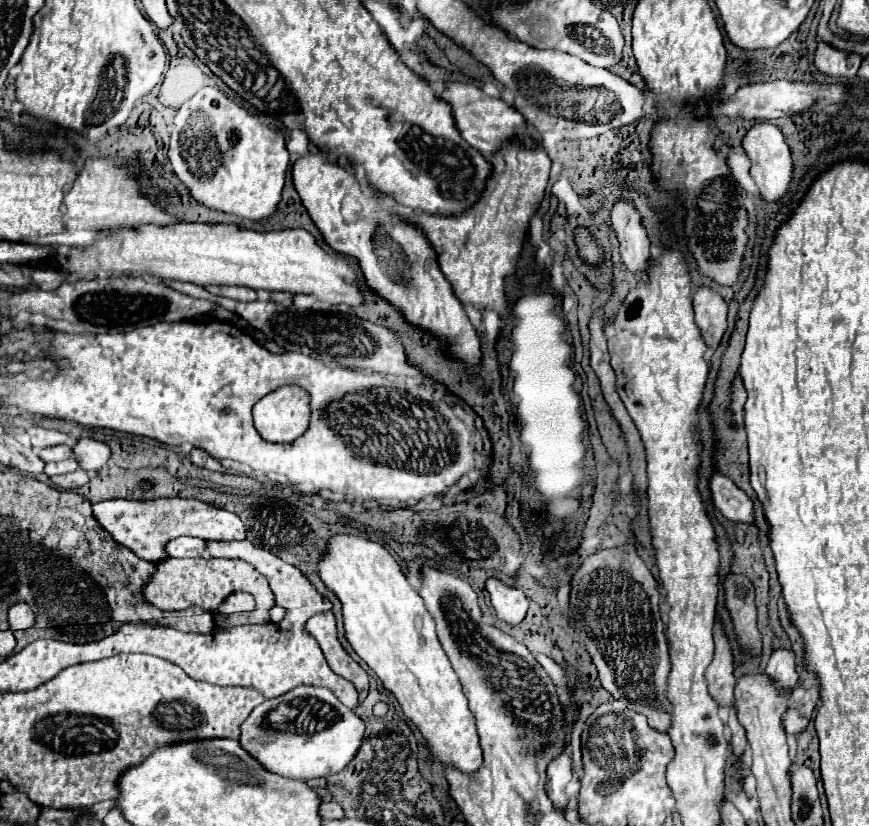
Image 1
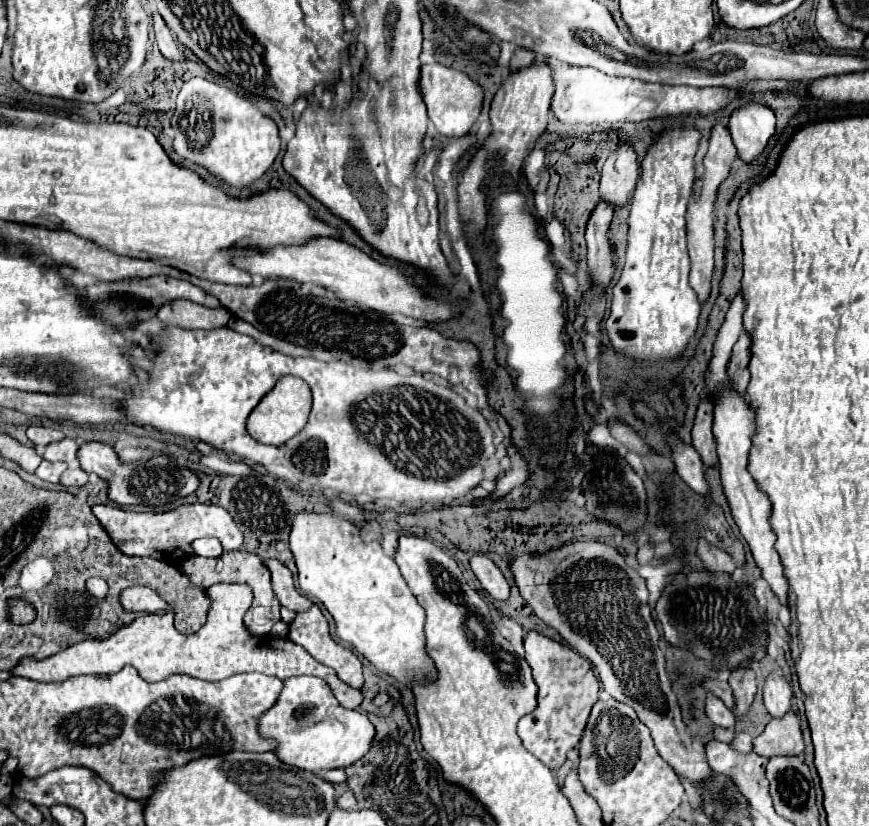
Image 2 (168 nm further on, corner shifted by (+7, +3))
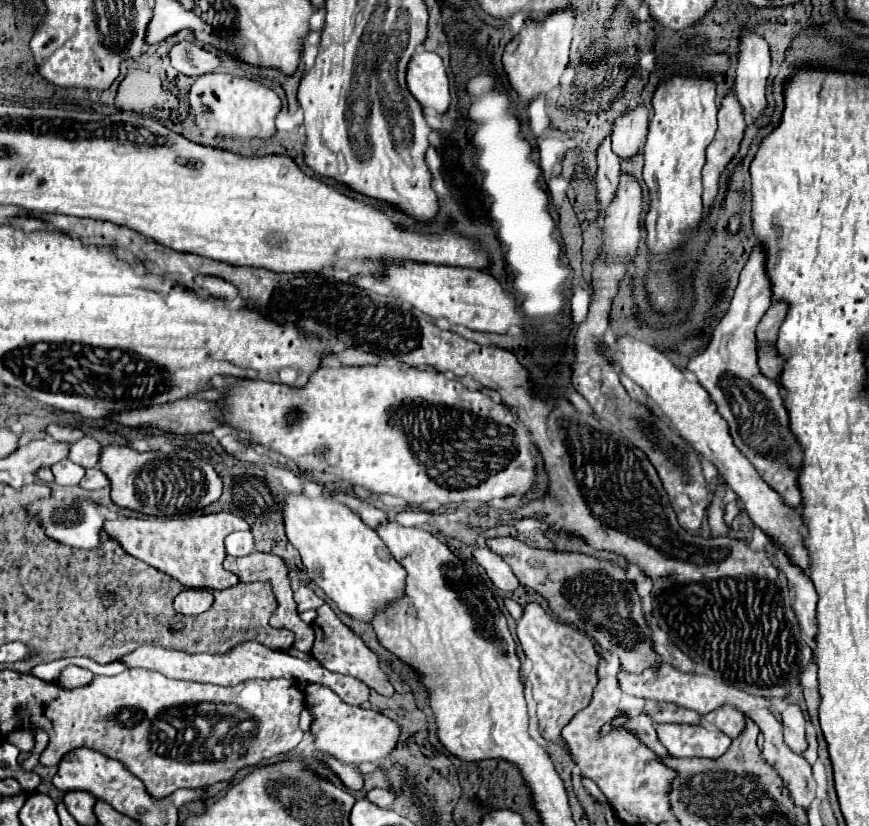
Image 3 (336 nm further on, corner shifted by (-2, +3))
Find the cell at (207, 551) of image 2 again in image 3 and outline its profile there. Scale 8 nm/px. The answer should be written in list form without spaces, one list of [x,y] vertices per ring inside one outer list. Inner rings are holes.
[[[233,532],[225,538],[225,548],[229,556],[247,556],[255,550],[255,540],[251,532]]]

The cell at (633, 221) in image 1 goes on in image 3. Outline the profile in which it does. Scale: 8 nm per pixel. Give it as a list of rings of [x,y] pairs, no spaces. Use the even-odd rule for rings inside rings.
[[[639,104],[627,108],[613,122],[613,152],[623,158],[633,158],[641,150],[641,142],[647,136],[649,126],[649,108]]]

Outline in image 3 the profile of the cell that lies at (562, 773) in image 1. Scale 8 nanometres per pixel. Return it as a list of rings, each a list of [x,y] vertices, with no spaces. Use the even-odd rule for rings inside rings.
[[[537,602],[523,608],[523,616],[517,622],[517,638],[525,656],[533,662],[533,668],[525,680],[531,684],[531,694],[537,704],[539,732],[545,740],[563,742],[561,728],[593,698],[593,688],[597,684],[595,668],[599,662],[595,644],[577,628],[549,616]]]

